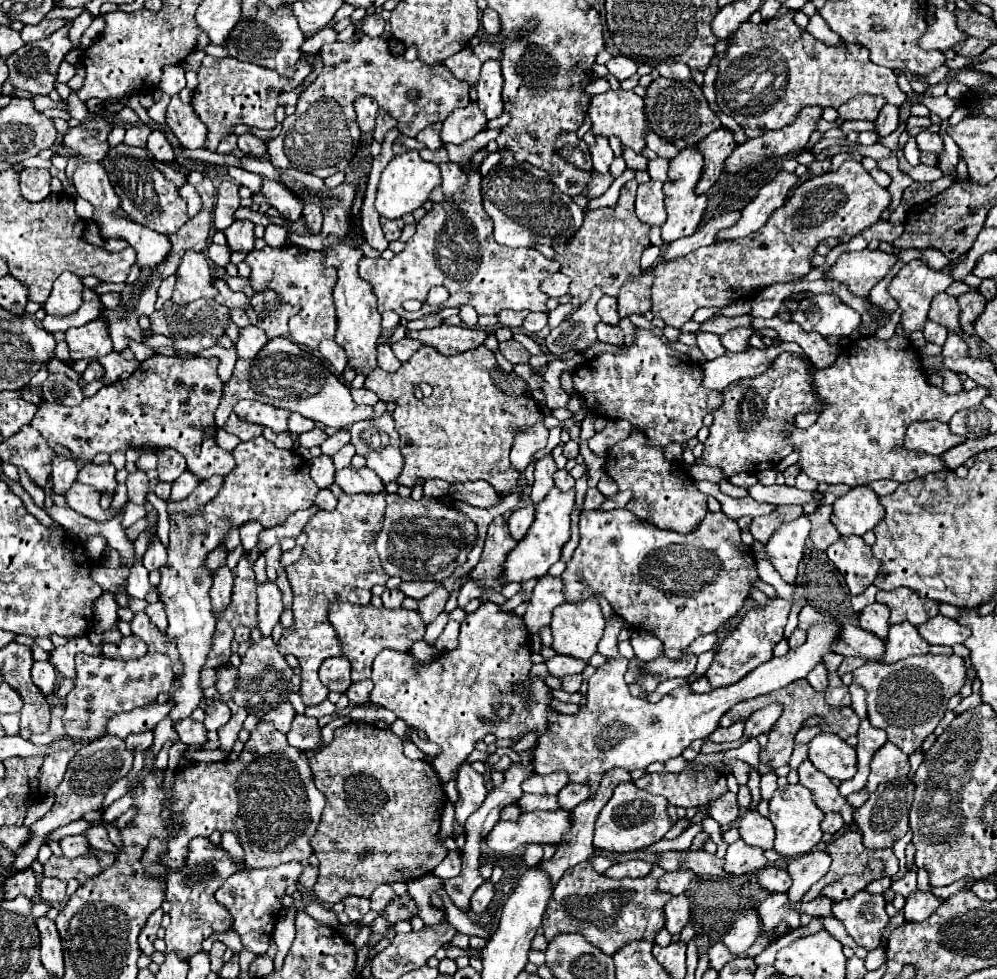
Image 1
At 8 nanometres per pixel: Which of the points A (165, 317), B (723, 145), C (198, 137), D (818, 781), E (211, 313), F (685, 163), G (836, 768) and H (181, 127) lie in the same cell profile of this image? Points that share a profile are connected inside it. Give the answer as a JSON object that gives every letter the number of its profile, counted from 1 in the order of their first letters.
{"A":1,"B":2,"C":3,"D":4,"E":1,"F":5,"G":6,"H":3}

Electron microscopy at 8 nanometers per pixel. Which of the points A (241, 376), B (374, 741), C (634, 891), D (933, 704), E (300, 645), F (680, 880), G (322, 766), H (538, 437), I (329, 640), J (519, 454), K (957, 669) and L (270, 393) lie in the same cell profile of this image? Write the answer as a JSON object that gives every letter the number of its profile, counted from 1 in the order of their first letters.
{"A":1,"B":2,"C":3,"D":4,"E":5,"F":6,"G":2,"H":7,"I":5,"J":7,"K":4,"L":1}

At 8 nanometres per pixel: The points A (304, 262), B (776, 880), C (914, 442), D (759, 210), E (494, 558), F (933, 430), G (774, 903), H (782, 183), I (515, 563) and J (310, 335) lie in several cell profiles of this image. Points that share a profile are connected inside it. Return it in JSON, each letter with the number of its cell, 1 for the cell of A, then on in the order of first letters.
{"A":1,"B":2,"C":3,"D":4,"E":5,"F":3,"G":6,"H":4,"I":7,"J":1}

